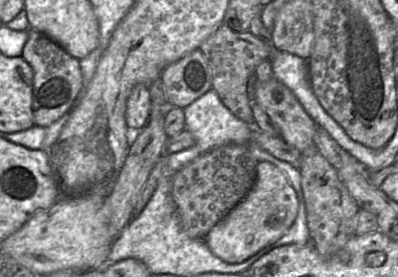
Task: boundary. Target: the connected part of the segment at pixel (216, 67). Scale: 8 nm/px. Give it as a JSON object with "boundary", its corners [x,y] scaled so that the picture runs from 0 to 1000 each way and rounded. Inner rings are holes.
{"boundary":[[[558,87],[500,166],[525,238],[533,321],[545,332],[558,372],[588,419],[623,448],[638,440],[638,419],[621,343],[621,300],[641,267],[648,231],[676,206],[683,173],[678,141],[651,137],[626,112],[593,116],[565,87]]]}

